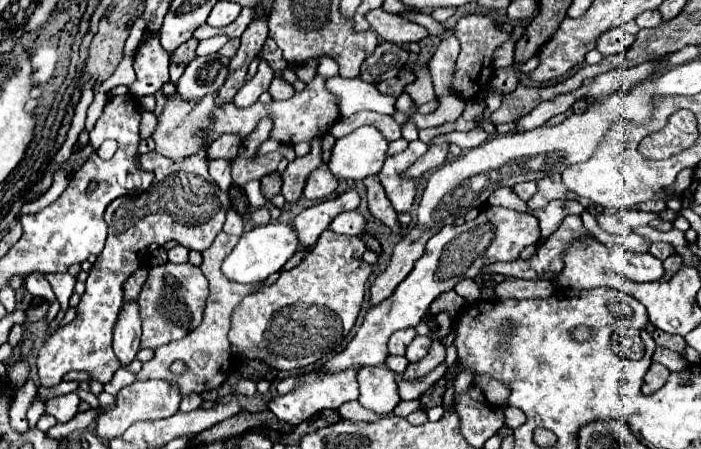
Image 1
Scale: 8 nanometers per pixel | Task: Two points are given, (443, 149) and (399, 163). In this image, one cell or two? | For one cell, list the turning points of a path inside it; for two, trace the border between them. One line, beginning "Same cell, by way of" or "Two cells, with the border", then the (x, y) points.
Two cells, with the border (416, 181), (403, 177), (403, 173), (419, 157), (427, 153), (429, 145)

